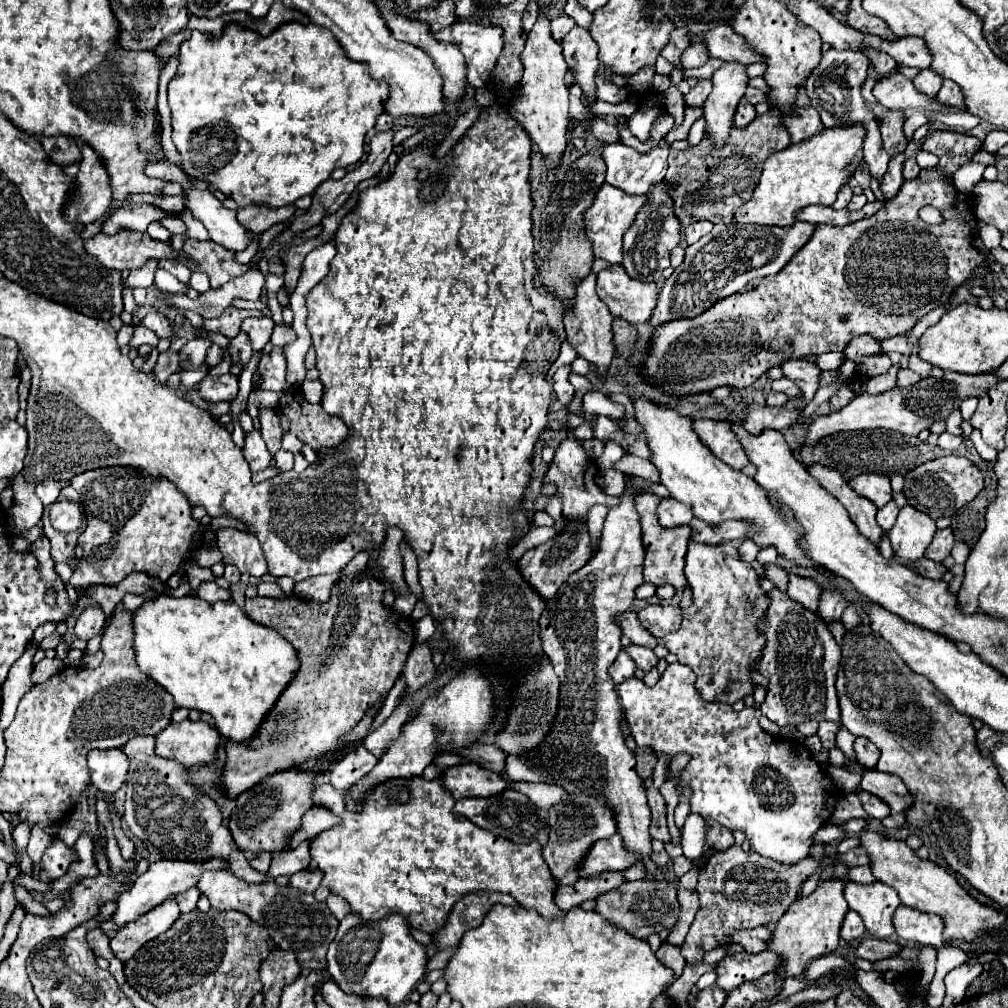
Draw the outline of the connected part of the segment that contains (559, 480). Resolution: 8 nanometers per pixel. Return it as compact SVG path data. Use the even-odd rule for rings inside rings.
M568 413L566 423L568 423L568 427L566 427L566 431L564 431L564 433L566 433L566 439L560 441L560 445L558 445L558 449L556 449L556 455L554 455L552 463L548 463L546 473L544 473L544 481L542 481L544 485L554 485L556 491L554 491L552 495L538 495L536 501L534 501L534 509L536 509L536 511L544 511L550 497L560 497L560 499L562 499L562 505L564 505L564 507L562 507L562 515L574 517L574 519L580 519L580 521L586 521L586 515L588 515L588 511L590 511L592 505L598 505L598 503L600 503L600 505L614 507L614 505L620 503L620 495L614 495L614 497L612 497L612 495L606 495L606 493L602 491L602 487L596 483L596 473L598 473L596 463L594 463L594 461L588 457L588 453L584 451L582 441L574 437L574 429L576 429L580 423L584 423L584 417L574 415L574 413Z

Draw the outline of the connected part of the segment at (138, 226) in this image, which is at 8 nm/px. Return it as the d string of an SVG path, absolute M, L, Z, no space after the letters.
M126 203L122 207L110 209L106 221L102 223L100 233L114 235L118 231L140 231L144 233L152 221L160 221L166 211L156 209L146 203Z

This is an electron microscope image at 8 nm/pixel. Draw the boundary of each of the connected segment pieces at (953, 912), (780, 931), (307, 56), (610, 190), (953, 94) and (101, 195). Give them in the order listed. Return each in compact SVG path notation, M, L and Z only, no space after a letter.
M862 831L860 835L860 845L868 851L868 857L872 859L870 869L874 877L890 887L896 889L900 895L902 905L928 911L928 913L938 913L944 917L944 941L956 939L960 943L974 943L978 939L978 931L986 929L992 931L1000 927L1006 921L1006 915L980 905L976 899L972 899L956 881L954 875L950 875L942 865L932 863L932 861L922 861L916 851L912 851L904 841L888 839L876 831Z
M830 879L824 885L820 885L812 895L796 899L796 903L790 905L790 909L778 919L772 939L768 939L768 949L776 955L780 955L782 965L778 969L784 971L784 975L776 973L780 981L786 981L788 977L800 977L804 975L810 961L832 953L838 947L840 941L840 925L848 911L848 903L842 893L844 885L840 879Z
M228 23L222 31L220 37L212 37L200 31L192 31L190 39L186 39L180 45L180 65L172 81L168 83L168 105L172 109L172 141L178 147L182 155L182 169L198 179L210 181L214 187L218 187L226 197L232 197L238 207L246 207L250 203L264 203L270 207L284 207L294 203L296 199L304 195L314 195L316 187L330 177L330 173L336 167L346 167L354 165L362 159L362 145L364 145L364 135L376 125L378 115L384 111L382 109L382 99L389 95L389 85L386 81L375 80L368 75L368 65L352 61L344 55L344 49L340 43L334 39L334 35L318 27L314 23L282 23L278 29L274 29L268 37L262 37L260 33L246 29L238 23Z
M604 183L594 197L592 207L584 211L584 231L592 243L594 255L610 263L622 263L622 235L632 225L636 213L646 203L646 195L624 195L618 187Z
M944 79L942 89L938 91L938 99L946 105L964 107L964 95L960 95L960 87L956 87L956 83L952 83L950 79Z
M78 141L78 147L84 157L76 175L80 187L76 187L76 199L68 203L68 211L64 211L64 215L68 215L68 219L76 219L76 223L80 225L86 225L102 219L102 215L108 211L112 203L112 195L110 179L100 157L82 141Z

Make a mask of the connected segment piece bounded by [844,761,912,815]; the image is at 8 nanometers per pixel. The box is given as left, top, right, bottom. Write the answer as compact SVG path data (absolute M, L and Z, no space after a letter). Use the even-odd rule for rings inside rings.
M846 761L844 769L850 771L850 773L860 773L862 775L860 787L864 791L880 797L884 803L888 803L892 807L890 809L892 815L904 811L908 807L908 803L912 803L912 797L908 795L908 789L904 787L900 777L888 775L888 773L880 773L876 769L860 767L860 763L854 763L854 761Z

